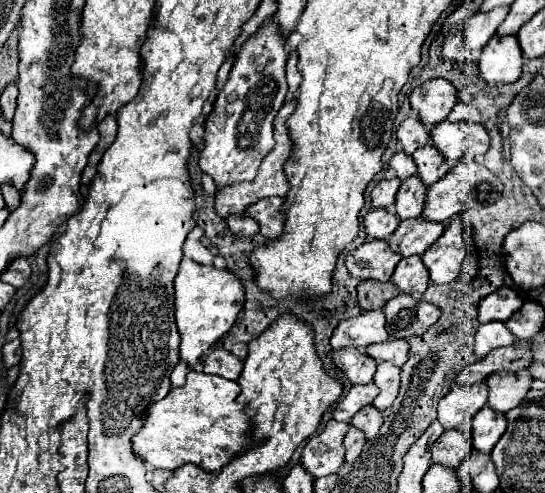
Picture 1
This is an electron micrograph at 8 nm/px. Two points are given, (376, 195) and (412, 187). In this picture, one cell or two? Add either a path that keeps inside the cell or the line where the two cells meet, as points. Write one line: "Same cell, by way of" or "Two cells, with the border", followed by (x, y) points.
Two cells, with the border (393, 210), (396, 195), (399, 191), (399, 188), (401, 187), (402, 181)

